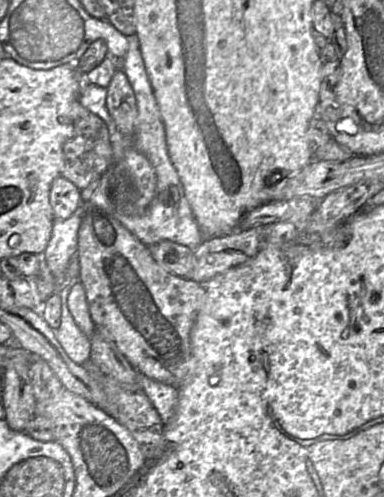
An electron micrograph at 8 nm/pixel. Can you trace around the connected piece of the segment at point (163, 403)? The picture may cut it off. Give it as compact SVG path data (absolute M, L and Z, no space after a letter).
M137 373L136 379L160 415L163 425L167 424L177 408L178 390L171 385L150 379L141 373Z

